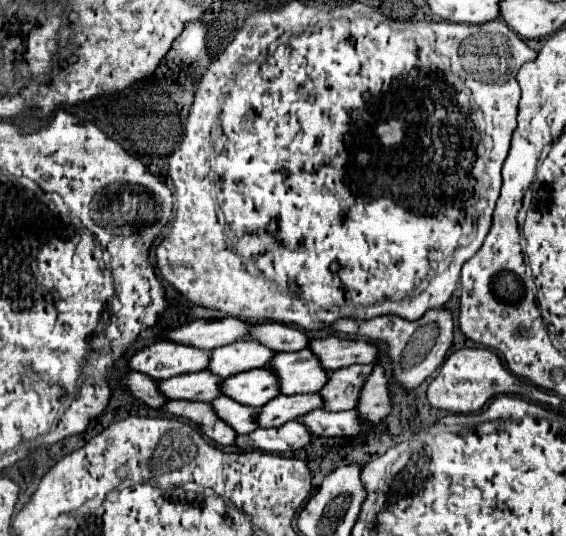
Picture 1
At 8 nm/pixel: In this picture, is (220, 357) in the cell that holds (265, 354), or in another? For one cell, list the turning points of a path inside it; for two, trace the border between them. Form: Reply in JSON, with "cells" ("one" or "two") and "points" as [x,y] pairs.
{"cells":"one","points":[[243,361]]}

